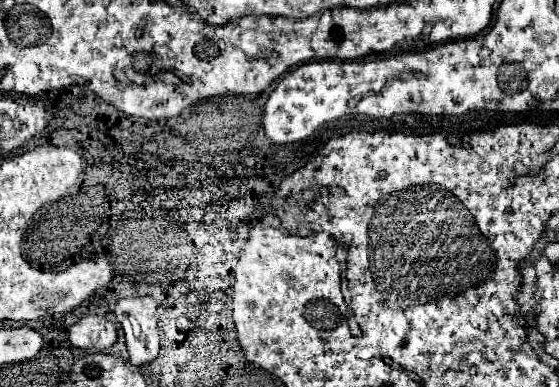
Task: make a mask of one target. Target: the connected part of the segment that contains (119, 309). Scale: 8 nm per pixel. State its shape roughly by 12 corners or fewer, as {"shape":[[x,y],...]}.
{"shape":[[124,297],[116,319],[132,365],[158,355],[156,301]]}

